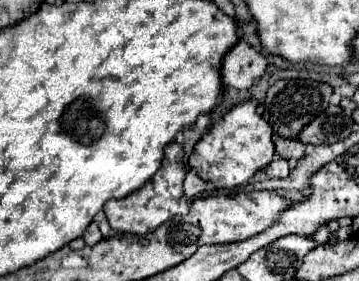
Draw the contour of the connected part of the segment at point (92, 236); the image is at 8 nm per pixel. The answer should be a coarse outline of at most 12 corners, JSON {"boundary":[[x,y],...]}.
{"boundary":[[92,224],[84,232],[86,246],[94,246],[102,240],[98,224]]}

